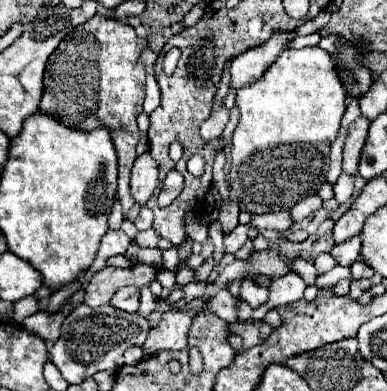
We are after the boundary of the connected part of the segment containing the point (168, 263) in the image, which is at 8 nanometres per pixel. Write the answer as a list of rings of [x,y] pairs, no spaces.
[[[173,246],[173,248],[163,250],[163,266],[165,266],[167,270],[175,270],[177,264],[179,264],[179,248]]]

